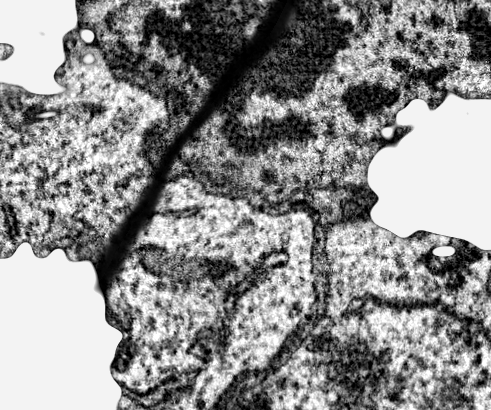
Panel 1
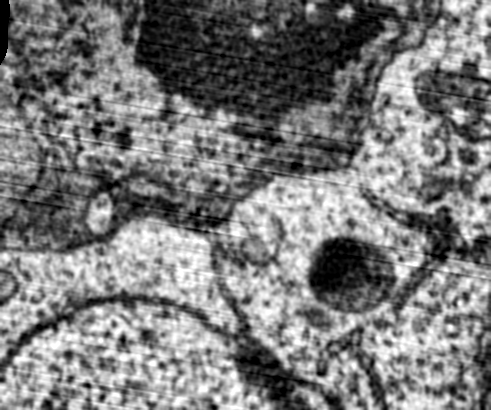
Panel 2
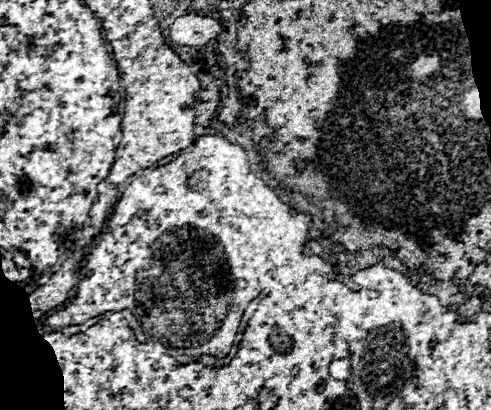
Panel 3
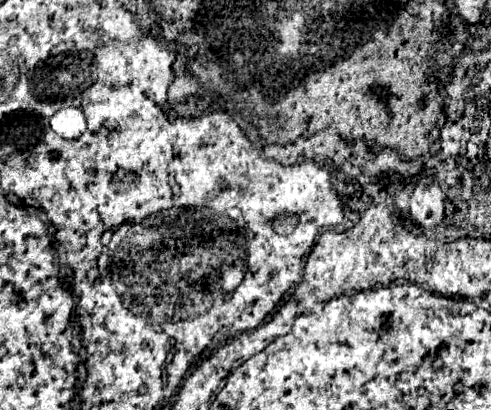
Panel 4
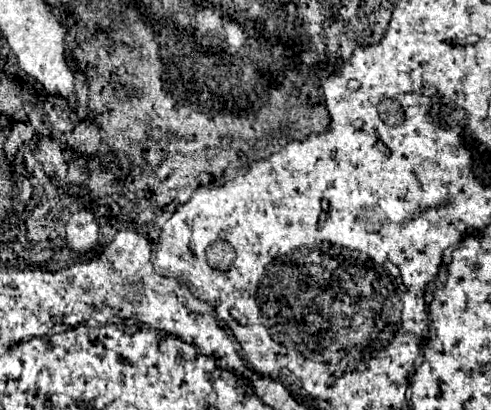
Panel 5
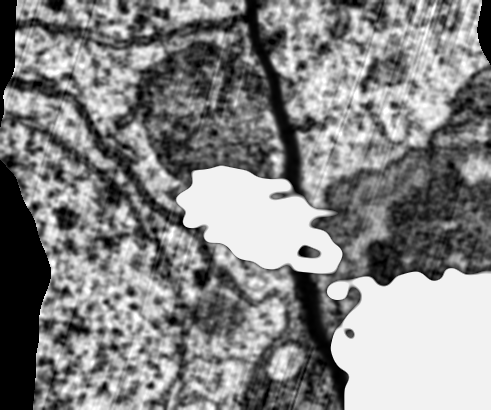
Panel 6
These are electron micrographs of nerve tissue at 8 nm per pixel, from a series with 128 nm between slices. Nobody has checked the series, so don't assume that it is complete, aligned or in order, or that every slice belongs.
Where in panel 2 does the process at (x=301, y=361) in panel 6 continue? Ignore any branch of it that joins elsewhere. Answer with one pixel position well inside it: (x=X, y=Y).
(x=101, y=212)

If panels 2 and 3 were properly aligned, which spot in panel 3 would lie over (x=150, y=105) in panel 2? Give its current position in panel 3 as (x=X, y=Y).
(x=312, y=55)

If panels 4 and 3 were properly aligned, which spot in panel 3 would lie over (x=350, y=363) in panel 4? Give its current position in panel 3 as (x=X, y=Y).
(x=51, y=141)

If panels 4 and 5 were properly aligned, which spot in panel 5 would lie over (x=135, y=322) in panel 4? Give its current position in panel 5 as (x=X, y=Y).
(x=370, y=359)

